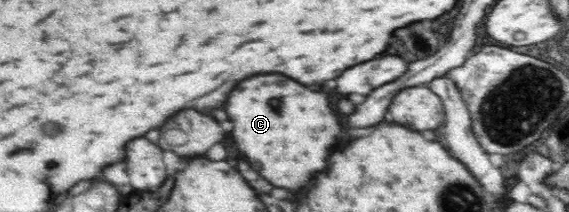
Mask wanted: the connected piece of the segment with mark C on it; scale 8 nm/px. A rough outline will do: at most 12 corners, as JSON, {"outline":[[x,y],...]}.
{"outline":[[244,80],[234,142],[274,186],[302,190],[344,126],[326,94]]}

